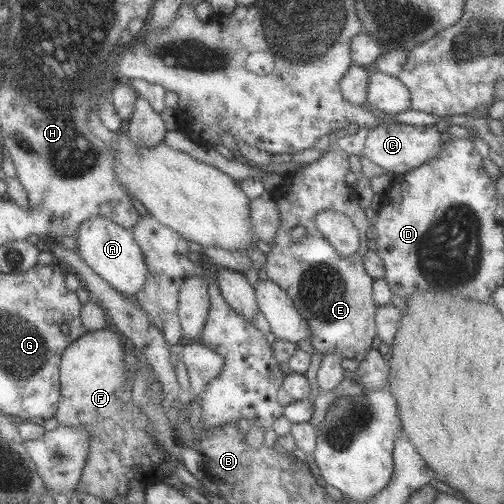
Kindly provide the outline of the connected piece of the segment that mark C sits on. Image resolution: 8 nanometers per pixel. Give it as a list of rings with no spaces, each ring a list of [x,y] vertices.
[[[398,122],[373,125],[369,127],[362,154],[374,165],[378,164],[378,167],[384,168],[385,173],[392,171],[394,175],[402,175],[438,157],[444,143],[442,134],[435,125],[415,126]]]

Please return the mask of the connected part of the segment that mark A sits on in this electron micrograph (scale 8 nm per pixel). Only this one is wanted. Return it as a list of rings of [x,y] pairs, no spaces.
[[[108,218],[84,220],[78,232],[78,255],[109,285],[123,294],[136,294],[144,288],[148,265],[133,232]]]

